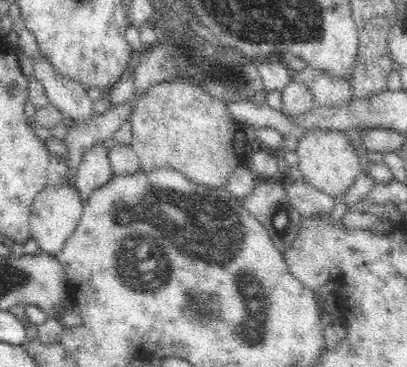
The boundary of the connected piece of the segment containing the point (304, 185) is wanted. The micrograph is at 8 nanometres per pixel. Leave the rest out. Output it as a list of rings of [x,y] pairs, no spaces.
[[[306,178],[294,180],[285,185],[290,202],[300,215],[313,216],[318,212],[327,212],[334,208],[334,196],[316,189]]]

